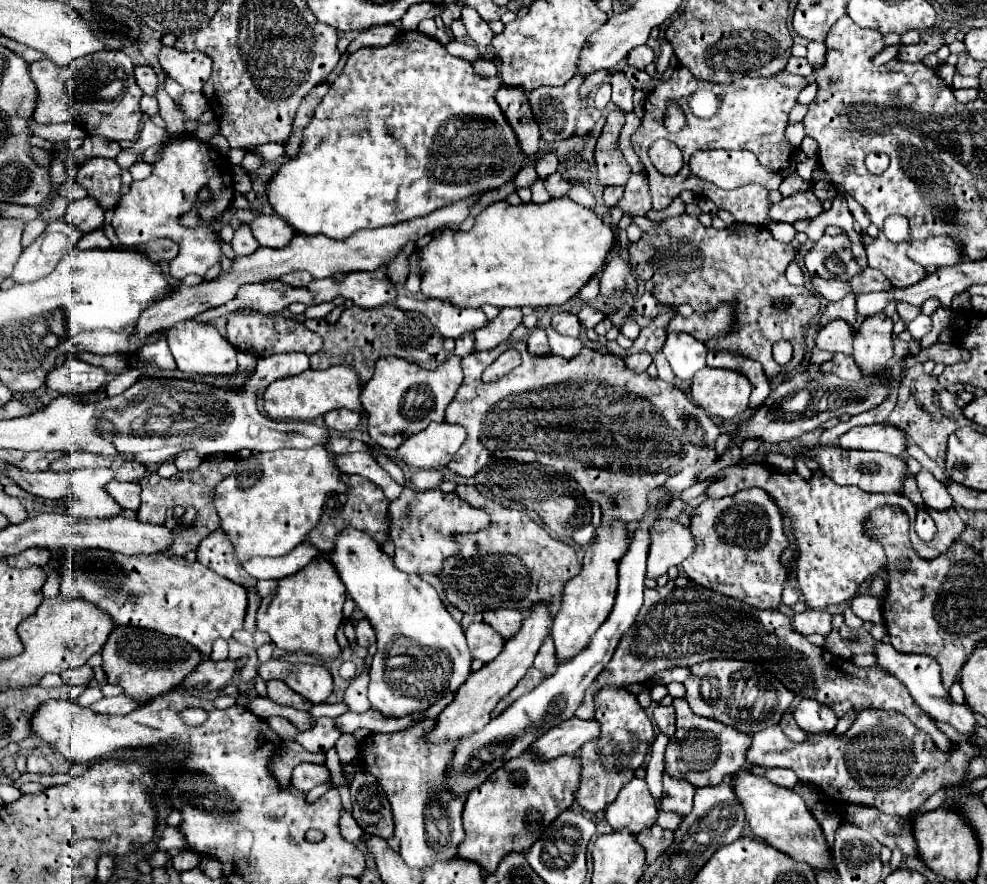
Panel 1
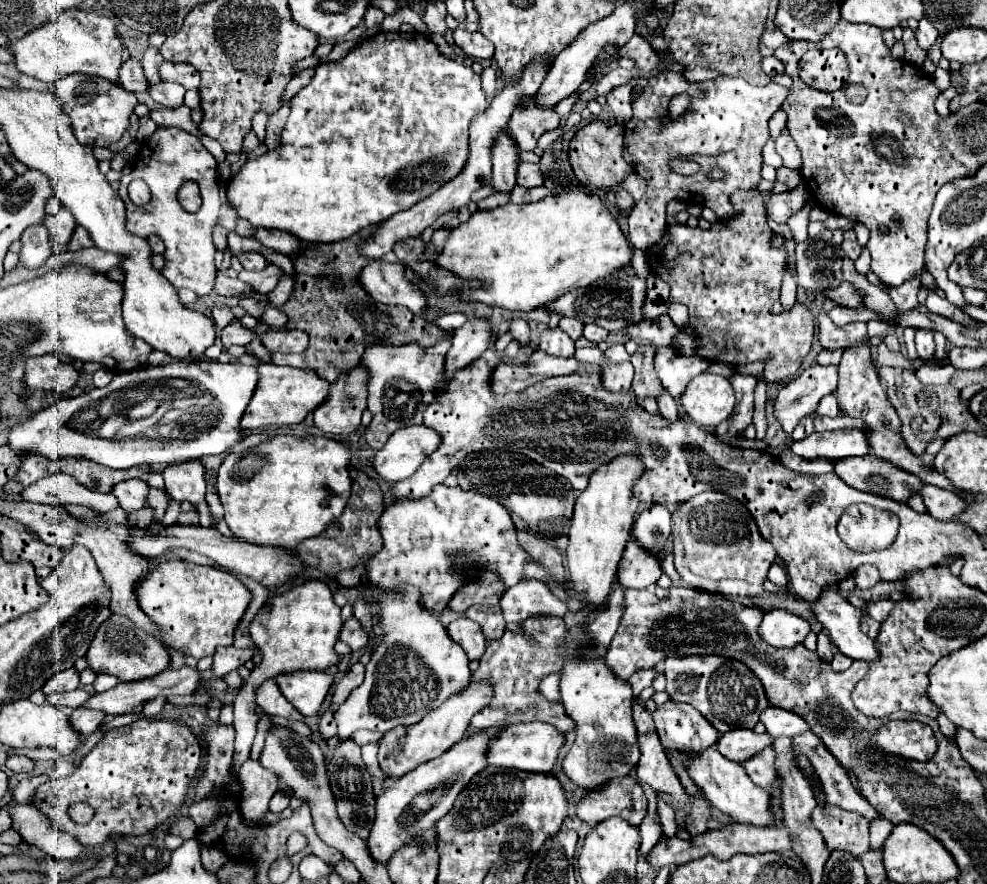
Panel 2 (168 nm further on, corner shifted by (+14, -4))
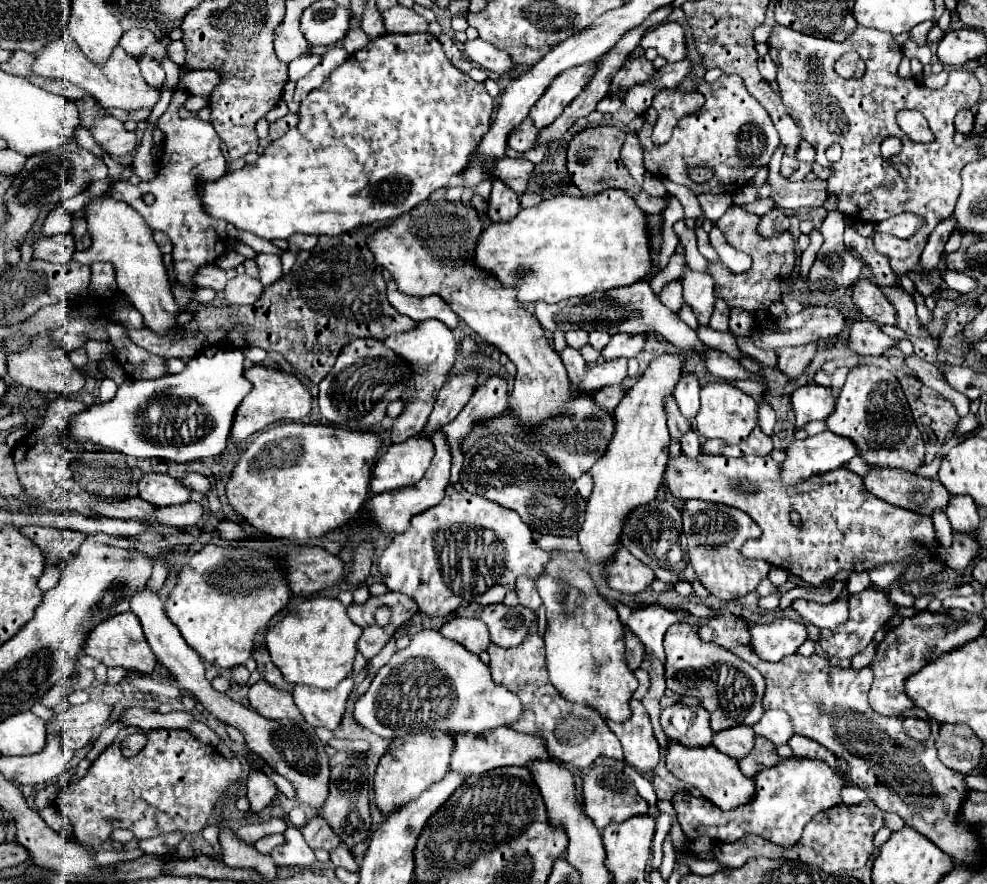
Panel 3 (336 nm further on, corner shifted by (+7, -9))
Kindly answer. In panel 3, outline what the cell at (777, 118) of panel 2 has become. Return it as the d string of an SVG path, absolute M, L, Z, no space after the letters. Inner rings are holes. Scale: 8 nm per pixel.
M783 148L773 154L769 162L769 184L773 192L769 194L771 200L779 208L787 210L797 210L797 208L817 208L823 206L827 200L827 182L825 180L807 180L807 182L791 182L789 178L781 176L779 166L781 166L781 156Z

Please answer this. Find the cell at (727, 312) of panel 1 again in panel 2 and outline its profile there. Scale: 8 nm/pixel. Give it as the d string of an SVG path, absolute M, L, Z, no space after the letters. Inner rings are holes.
M660 315L658 319L642 321L636 323L634 327L628 327L628 335L630 339L646 341L654 347L664 347L664 345L674 345L674 335L678 335L678 327L672 323L668 315Z

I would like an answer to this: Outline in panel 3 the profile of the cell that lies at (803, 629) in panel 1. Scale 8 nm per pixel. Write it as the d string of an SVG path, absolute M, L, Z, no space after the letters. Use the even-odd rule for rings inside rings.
M779 618L771 624L755 624L749 628L753 652L767 662L777 662L783 656L795 654L797 648L807 640L807 630L801 622Z

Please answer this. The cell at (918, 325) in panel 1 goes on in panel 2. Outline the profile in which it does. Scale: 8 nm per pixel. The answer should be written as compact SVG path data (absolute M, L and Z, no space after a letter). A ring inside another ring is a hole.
M918 329L916 331L916 351L920 359L930 359L934 355L934 335L932 331Z

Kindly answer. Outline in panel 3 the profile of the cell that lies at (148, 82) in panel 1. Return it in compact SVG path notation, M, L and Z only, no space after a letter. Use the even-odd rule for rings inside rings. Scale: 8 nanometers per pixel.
M133 28L133 30L129 30L129 32L123 34L123 38L121 38L119 44L121 44L131 56L139 58L141 52L153 42L153 38L155 38L153 32L147 30L147 28Z

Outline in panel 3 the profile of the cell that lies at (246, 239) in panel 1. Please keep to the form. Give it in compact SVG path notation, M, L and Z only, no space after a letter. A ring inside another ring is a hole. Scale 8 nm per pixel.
M259 254L257 256L257 266L259 266L259 272L261 272L259 280L261 280L263 286L269 286L283 276L279 254Z

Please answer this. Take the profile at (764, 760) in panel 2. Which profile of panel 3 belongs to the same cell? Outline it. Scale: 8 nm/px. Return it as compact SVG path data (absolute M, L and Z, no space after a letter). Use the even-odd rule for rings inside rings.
M757 738L753 752L747 758L741 758L737 764L745 776L753 778L757 774L757 770L769 768L769 764L775 764L775 762L779 762L779 754L777 754L775 746L765 738Z

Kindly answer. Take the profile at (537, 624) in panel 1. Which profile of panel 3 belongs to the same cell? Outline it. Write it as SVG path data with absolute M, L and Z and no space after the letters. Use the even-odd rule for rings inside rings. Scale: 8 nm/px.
M423 732L391 742L389 750L381 756L381 762L373 778L375 806L383 816L391 816L405 804L413 802L425 788L441 780L449 770L449 758L453 750L451 734L447 732Z

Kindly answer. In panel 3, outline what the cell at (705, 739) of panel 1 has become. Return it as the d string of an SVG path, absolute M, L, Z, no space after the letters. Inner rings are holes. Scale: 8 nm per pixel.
M671 704L661 712L661 726L667 738L675 738L685 746L709 746L713 730L709 726L709 714L701 706L687 706L687 704Z

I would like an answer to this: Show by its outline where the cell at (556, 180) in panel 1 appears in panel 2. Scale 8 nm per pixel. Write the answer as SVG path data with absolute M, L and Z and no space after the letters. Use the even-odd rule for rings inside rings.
M522 163L518 165L518 185L522 187L540 187L544 185L544 177L542 177L542 171L538 165L534 163Z

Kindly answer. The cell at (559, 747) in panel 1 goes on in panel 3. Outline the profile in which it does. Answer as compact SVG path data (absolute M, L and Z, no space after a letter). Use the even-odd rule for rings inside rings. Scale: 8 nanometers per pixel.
M495 728L491 732L481 732L477 736L475 734L455 734L453 742L455 746L453 746L449 768L465 776L483 774L499 766L525 766L529 760L535 760L535 758L541 758L541 760L549 758L547 746L541 738L531 736L531 734L521 734L511 728Z

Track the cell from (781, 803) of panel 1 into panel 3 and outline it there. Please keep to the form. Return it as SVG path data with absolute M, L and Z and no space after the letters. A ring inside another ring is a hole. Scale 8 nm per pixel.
M667 740L665 764L667 764L667 770L675 778L679 778L679 780L687 782L689 786L693 786L695 790L699 790L701 796L711 800L721 810L733 810L737 806L743 806L745 802L753 800L753 796L755 796L755 784L751 778L747 778L739 770L737 760L733 760L731 756L725 756L723 752L717 752L717 748L713 748L713 746L685 748L685 746L677 744L677 740Z

